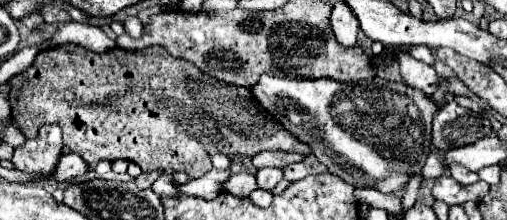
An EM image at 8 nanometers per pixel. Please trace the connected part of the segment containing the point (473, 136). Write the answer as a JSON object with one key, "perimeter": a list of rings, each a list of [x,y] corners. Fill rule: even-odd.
{"perimeter":[[[455,101],[447,103],[433,117],[433,145],[439,151],[449,151],[475,143],[491,133],[491,121],[483,113],[459,107]]]}

